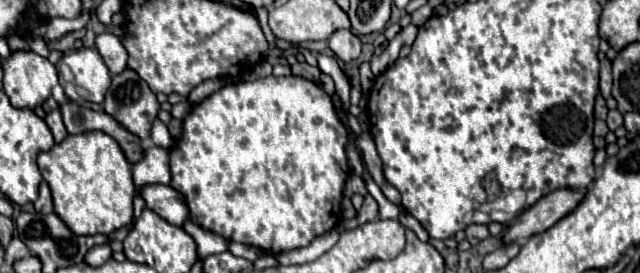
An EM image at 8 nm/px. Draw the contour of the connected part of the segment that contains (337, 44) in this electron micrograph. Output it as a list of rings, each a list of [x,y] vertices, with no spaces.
[[[335,30],[335,34],[329,38],[329,48],[343,62],[351,62],[361,54],[361,42],[351,30]]]

